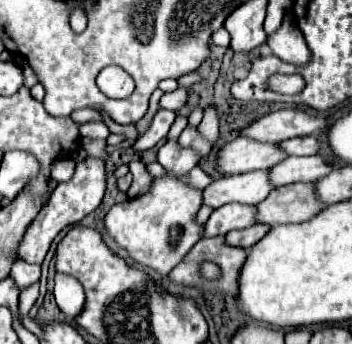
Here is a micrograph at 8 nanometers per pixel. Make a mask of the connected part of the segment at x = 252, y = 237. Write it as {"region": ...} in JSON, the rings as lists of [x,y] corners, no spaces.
{"region":[[[256,223],[248,229],[240,229],[240,231],[230,231],[226,235],[226,243],[228,245],[234,245],[234,247],[246,247],[250,249],[252,245],[256,245],[266,233],[270,231],[270,225],[264,225],[264,223]]]}

